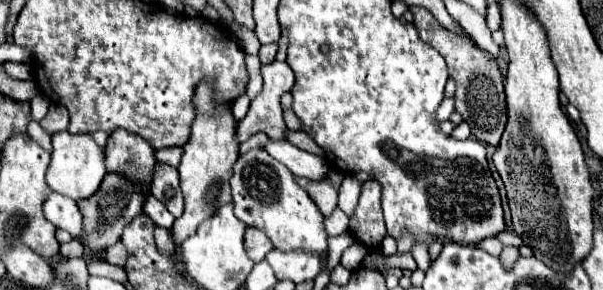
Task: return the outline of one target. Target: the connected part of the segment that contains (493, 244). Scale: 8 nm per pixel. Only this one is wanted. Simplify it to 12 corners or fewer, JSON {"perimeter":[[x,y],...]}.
{"perimeter":[[495,237],[481,239],[477,247],[499,257],[503,249]]}

